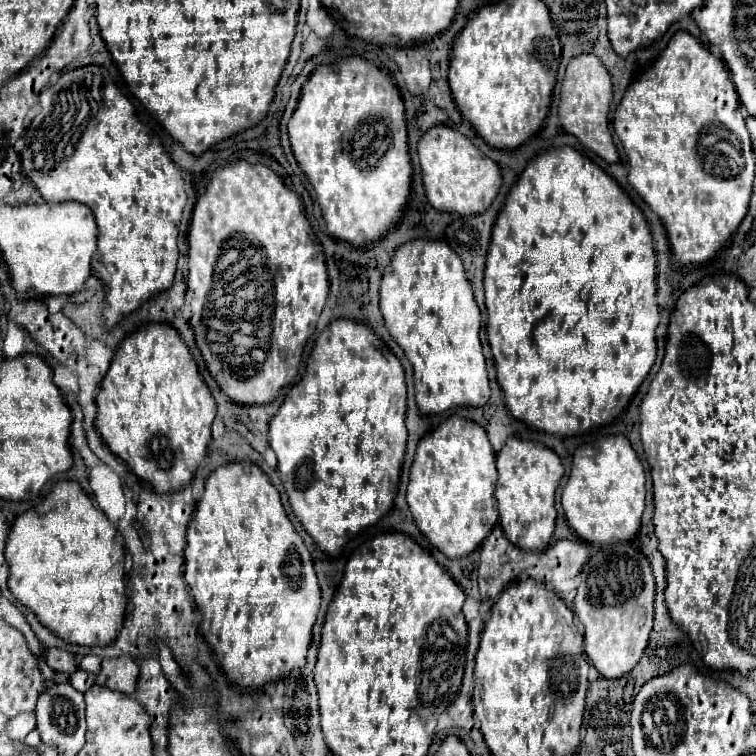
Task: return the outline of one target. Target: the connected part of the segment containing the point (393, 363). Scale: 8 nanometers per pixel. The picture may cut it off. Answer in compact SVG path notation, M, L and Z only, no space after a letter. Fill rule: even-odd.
M334 320L334 322L330 322L330 326L318 336L312 354L314 356L308 358L304 378L288 390L284 404L280 406L280 410L270 420L270 448L278 456L278 472L280 472L280 478L284 482L284 486L286 486L286 494L290 498L292 512L296 514L296 518L300 518L304 530L312 536L316 546L324 554L336 556L336 554L340 554L344 544L350 540L350 536L354 536L356 532L360 532L366 526L376 524L394 506L394 498L396 498L396 492L398 492L400 470L402 470L402 460L404 460L404 454L406 454L406 440L408 440L408 430L406 430L406 424L404 424L404 416L406 416L406 382L404 382L404 370L402 370L400 360L384 346L384 342L374 332L370 332L364 324L358 324L354 320Z

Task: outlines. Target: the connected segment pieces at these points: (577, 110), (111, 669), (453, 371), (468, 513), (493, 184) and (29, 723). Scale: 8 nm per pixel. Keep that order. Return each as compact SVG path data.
M594 54L574 56L566 70L566 78L562 84L562 94L560 94L558 116L560 116L562 128L568 134L576 136L588 150L598 154L604 162L616 164L620 160L620 156L614 146L610 124L608 124L610 104L612 104L612 82L610 82L610 74L602 66L600 58Z
M132 656L106 658L102 660L102 670L96 674L96 684L106 686L108 690L118 690L126 696L134 696L138 674L140 666Z
M412 240L400 246L384 272L380 286L380 312L386 328L396 344L404 350L414 368L416 404L422 416L440 414L454 406L478 408L490 400L490 386L486 376L486 362L478 338L480 310L474 300L470 282L464 276L462 260L442 240Z
M460 416L446 418L434 432L426 434L414 456L414 464L410 470L410 484L408 484L408 506L412 518L416 520L420 532L448 558L464 558L474 552L490 534L494 524L498 522L496 510L496 454L488 442L488 434L476 422L470 422Z
M448 126L430 128L418 142L418 156L428 202L440 212L454 212L458 216L482 214L490 208L502 186L498 164L480 152L464 134Z
M24 712L24 714L18 714L16 718L12 718L4 730L6 736L12 736L16 740L24 740L24 736L34 730L36 726L36 718L32 712Z

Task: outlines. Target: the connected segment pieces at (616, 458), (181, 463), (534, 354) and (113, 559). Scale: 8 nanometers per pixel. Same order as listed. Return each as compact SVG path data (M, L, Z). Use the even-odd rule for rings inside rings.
M622 434L606 436L594 446L580 446L574 452L572 474L560 500L568 526L588 544L604 546L632 540L640 530L644 512L644 482L644 468Z
M146 324L120 344L108 374L102 380L96 406L98 412L94 426L98 434L140 480L154 486L154 490L168 494L170 490L182 490L182 486L192 482L196 468L208 454L210 428L216 418L216 400L212 398L210 388L204 384L188 346L170 324Z
M552 148L538 154L522 172L516 186L512 186L502 212L496 218L492 240L486 256L484 270L484 290L486 290L486 310L488 310L488 342L496 362L498 384L504 392L506 406L510 414L528 426L556 436L576 436L590 428L606 426L616 420L628 402L632 400L638 386L646 380L654 360L656 360L656 326L660 322L658 302L656 302L656 254L652 244L652 234L642 210L628 198L628 194L610 178L602 168L598 168L590 158L582 156L574 148Z
M58 482L46 500L18 516L8 538L8 586L64 642L108 646L126 618L124 540L78 482Z

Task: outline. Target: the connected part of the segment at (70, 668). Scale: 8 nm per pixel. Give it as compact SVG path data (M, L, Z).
M42 644L42 652L46 656L46 664L58 672L64 672L64 674L72 674L78 670L76 662L74 662L74 656L70 652L66 652L64 648L48 648Z

